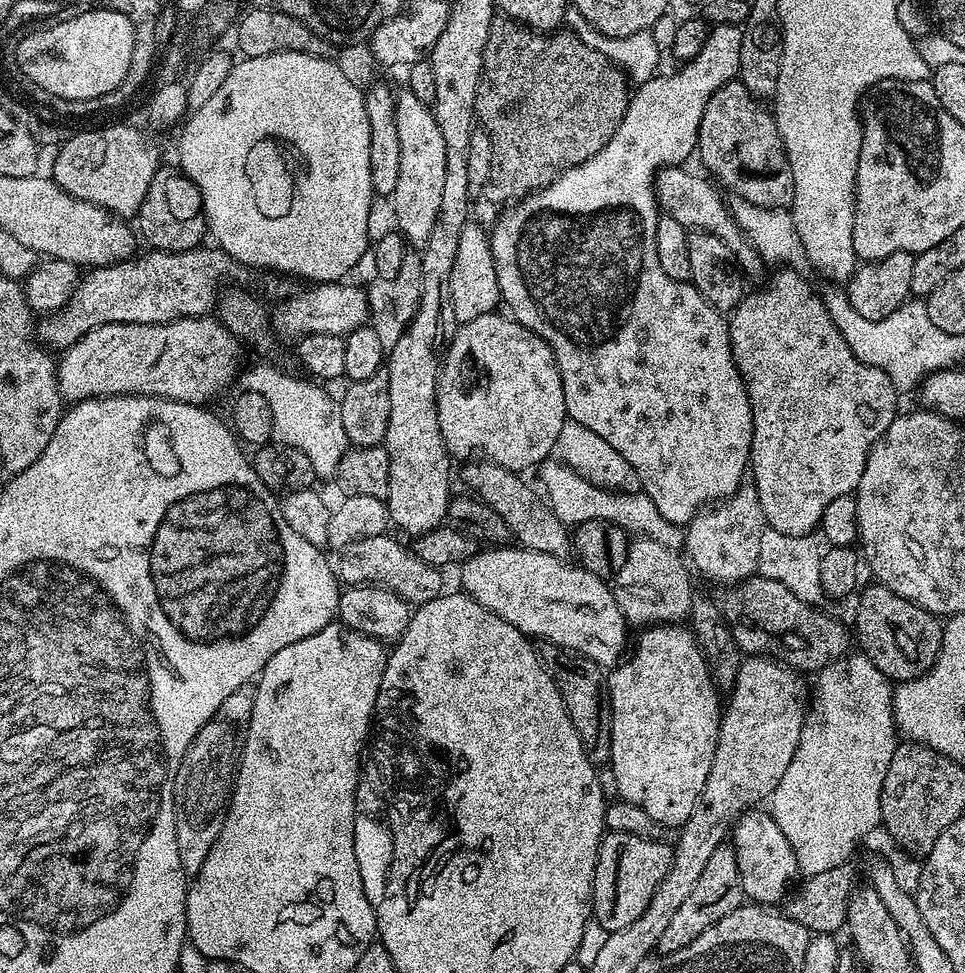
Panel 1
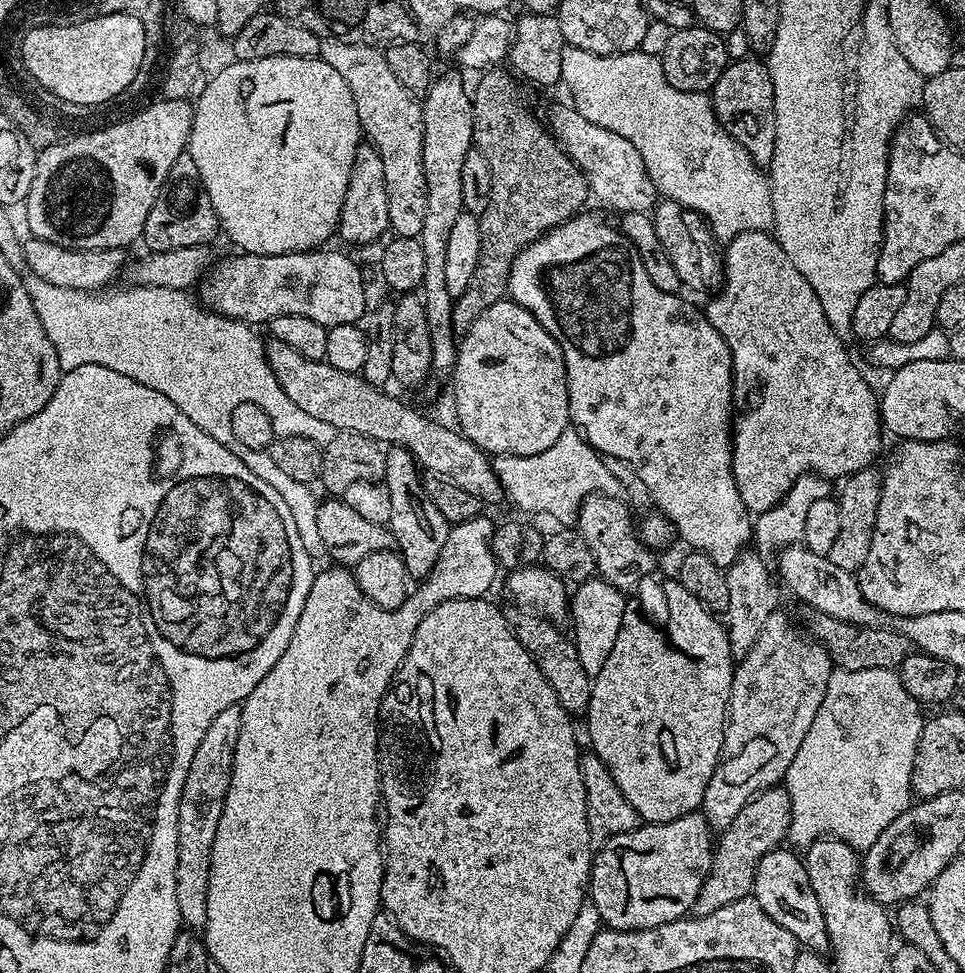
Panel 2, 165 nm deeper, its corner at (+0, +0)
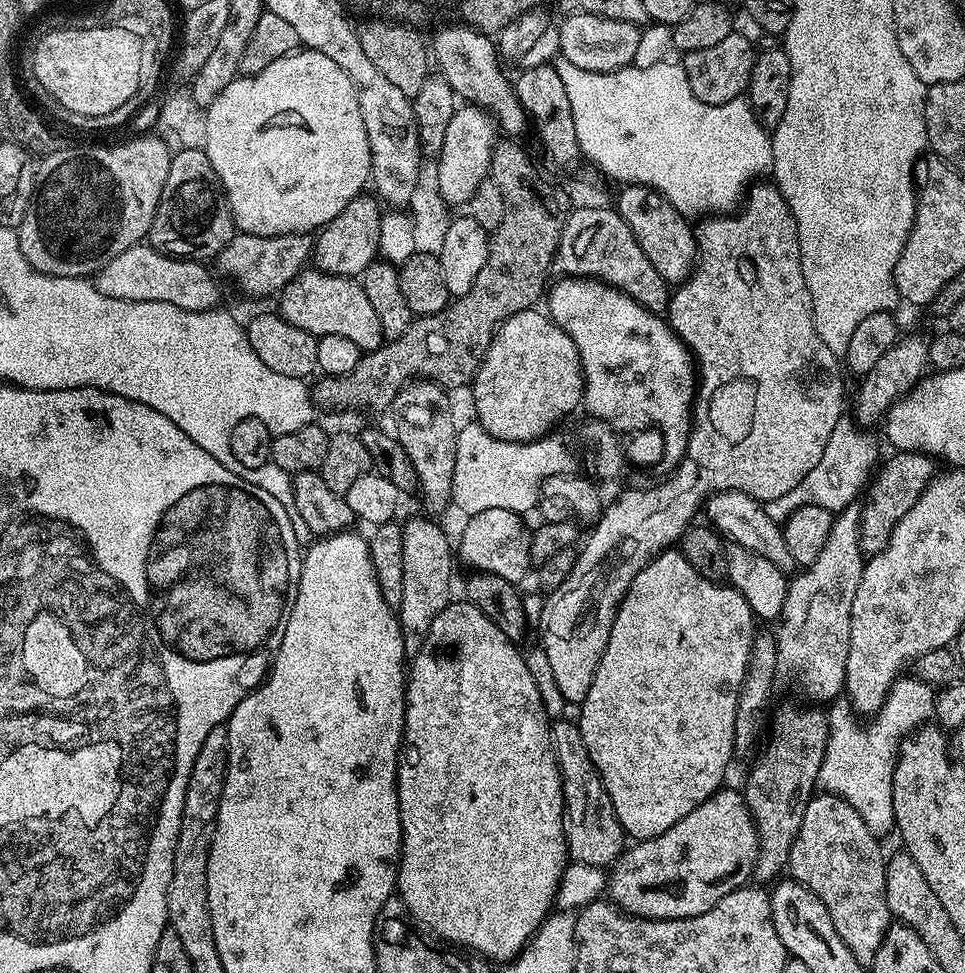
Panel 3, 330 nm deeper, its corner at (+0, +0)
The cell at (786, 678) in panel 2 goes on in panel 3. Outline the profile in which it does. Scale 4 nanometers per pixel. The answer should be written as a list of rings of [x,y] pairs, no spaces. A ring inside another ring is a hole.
[[[849,506],[835,513],[830,526],[830,538],[826,538],[826,546],[822,546],[822,554],[813,564],[803,569],[801,576],[792,576],[788,581],[786,602],[782,602],[782,610],[778,623],[774,628],[776,637],[776,670],[781,677],[796,676],[796,684],[809,696],[809,701],[828,700],[832,702],[836,696],[845,691],[846,654],[850,650],[850,614],[854,606],[854,594],[858,594],[858,582],[862,582],[866,557],[860,550],[860,508]]]

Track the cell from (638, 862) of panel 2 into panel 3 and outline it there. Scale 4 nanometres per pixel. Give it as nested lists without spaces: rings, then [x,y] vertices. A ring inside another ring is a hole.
[[[728,787],[717,788],[715,794],[690,810],[690,814],[670,826],[670,830],[649,840],[637,840],[625,847],[612,861],[608,872],[606,892],[611,903],[627,915],[643,916],[645,920],[685,920],[691,916],[706,914],[706,910],[718,906],[718,902],[722,902],[726,894],[745,887],[756,871],[760,839],[756,833],[752,811],[744,801],[743,791],[736,789],[735,792]]]

